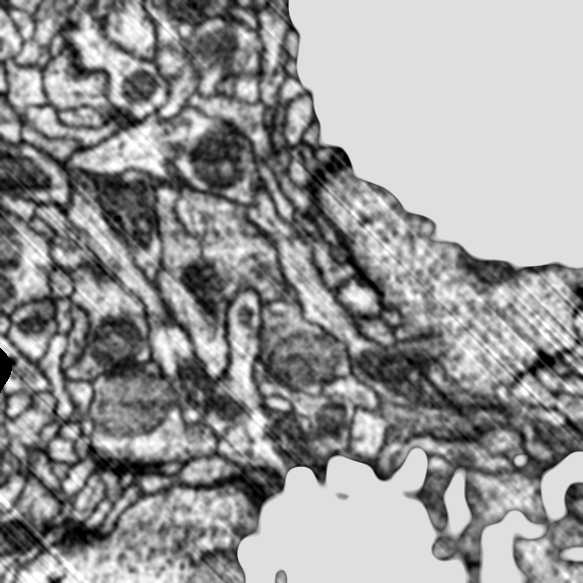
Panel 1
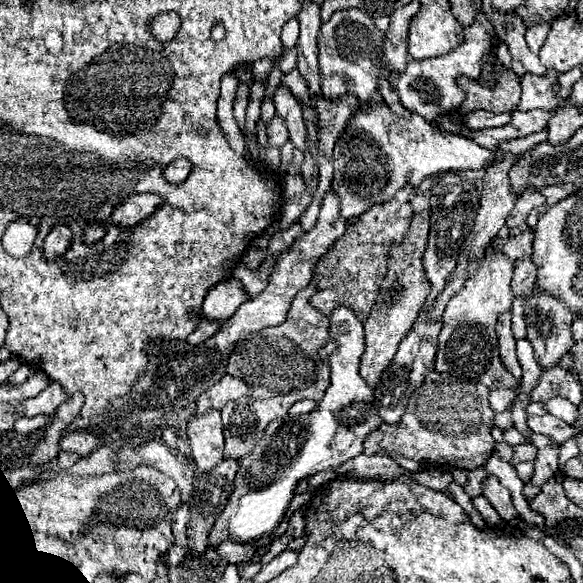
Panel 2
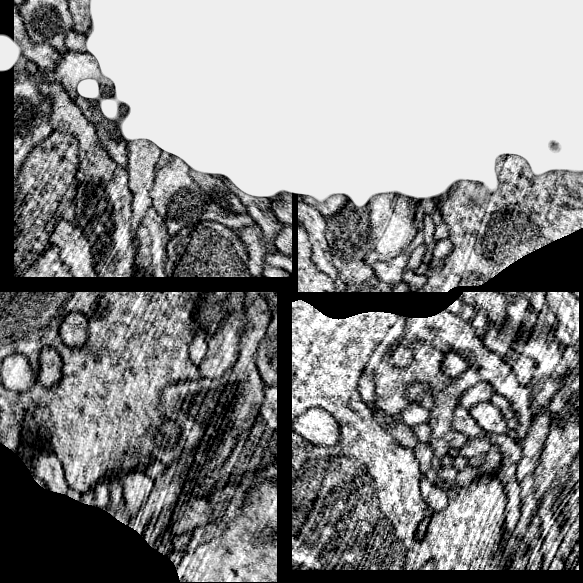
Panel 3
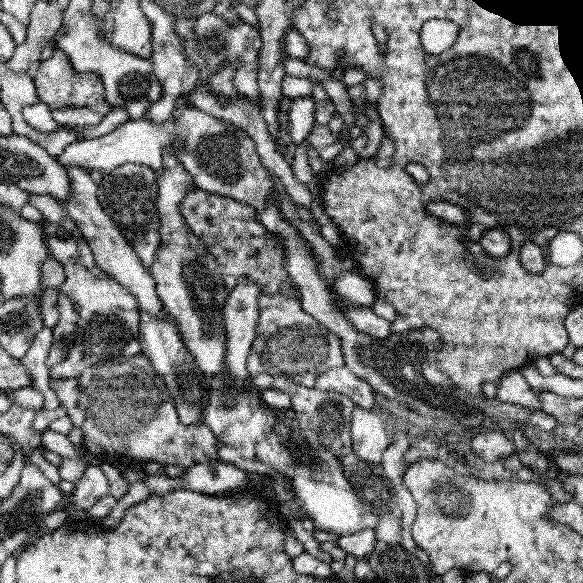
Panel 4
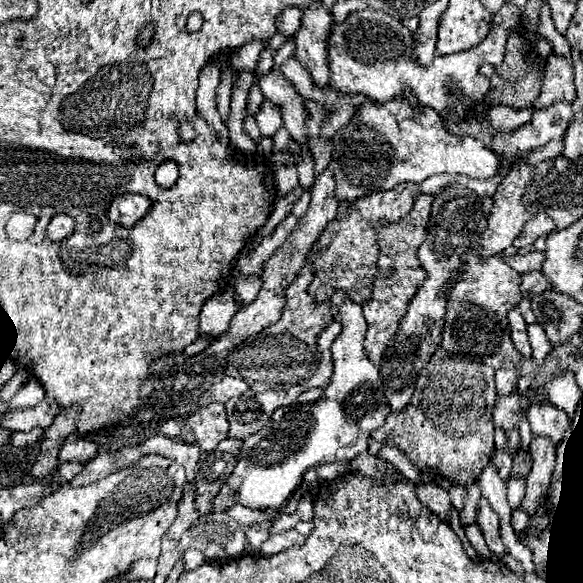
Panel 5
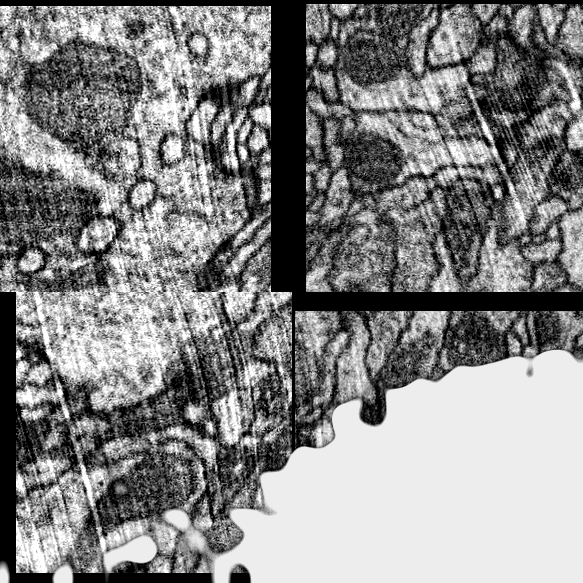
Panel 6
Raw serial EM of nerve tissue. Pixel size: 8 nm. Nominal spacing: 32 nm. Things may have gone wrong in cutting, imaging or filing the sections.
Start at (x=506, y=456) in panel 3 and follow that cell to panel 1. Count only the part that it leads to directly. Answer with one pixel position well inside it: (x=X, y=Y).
(x=299, y=177)

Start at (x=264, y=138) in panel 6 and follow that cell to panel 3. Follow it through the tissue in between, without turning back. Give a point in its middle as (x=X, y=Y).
(x=476, y=445)

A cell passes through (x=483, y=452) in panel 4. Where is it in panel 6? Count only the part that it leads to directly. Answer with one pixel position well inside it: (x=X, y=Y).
(x=88, y=424)

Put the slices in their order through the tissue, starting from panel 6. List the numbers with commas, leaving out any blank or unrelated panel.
6, 5, 2, 1, 4, 3

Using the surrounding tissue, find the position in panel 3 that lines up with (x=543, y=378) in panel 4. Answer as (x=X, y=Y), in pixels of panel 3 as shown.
(x=109, y=504)

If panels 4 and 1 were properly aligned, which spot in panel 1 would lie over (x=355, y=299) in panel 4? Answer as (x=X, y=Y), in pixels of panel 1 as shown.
(x=359, y=305)

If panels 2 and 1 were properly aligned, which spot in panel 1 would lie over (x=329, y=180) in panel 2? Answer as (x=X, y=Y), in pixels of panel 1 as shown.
(x=258, y=171)

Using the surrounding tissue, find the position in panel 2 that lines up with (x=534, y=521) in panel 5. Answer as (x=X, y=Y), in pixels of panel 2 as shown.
(x=547, y=490)

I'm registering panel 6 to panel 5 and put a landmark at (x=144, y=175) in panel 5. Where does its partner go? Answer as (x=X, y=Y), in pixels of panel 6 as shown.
(x=118, y=194)

